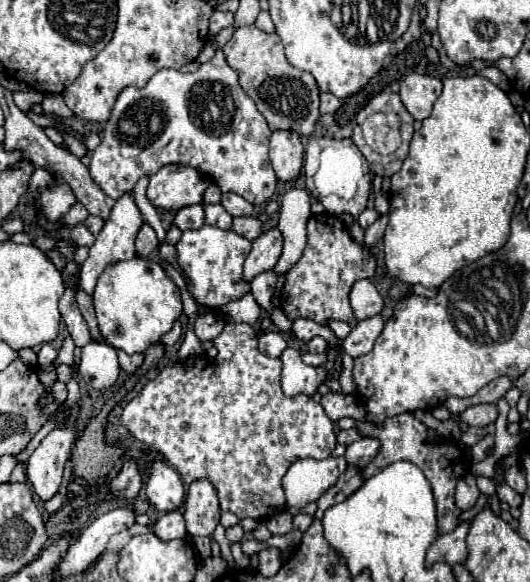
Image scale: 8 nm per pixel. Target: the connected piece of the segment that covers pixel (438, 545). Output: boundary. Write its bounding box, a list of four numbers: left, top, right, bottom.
[426,521,472,565]

